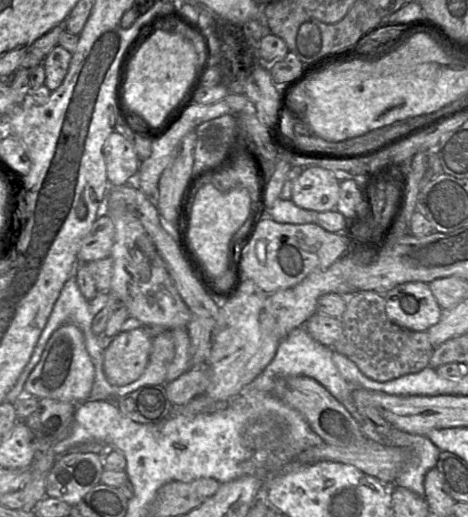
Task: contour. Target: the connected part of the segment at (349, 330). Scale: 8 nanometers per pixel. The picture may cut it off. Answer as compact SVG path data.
M362 291L347 298L347 307L340 317L343 335L330 347L351 359L369 378L388 382L407 374L417 373L429 366L435 350L426 331L411 331L400 327L386 313L385 295Z

